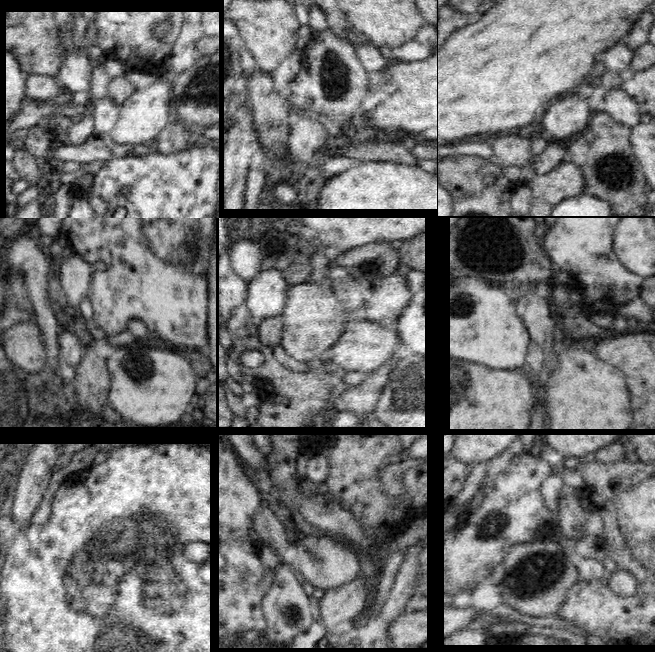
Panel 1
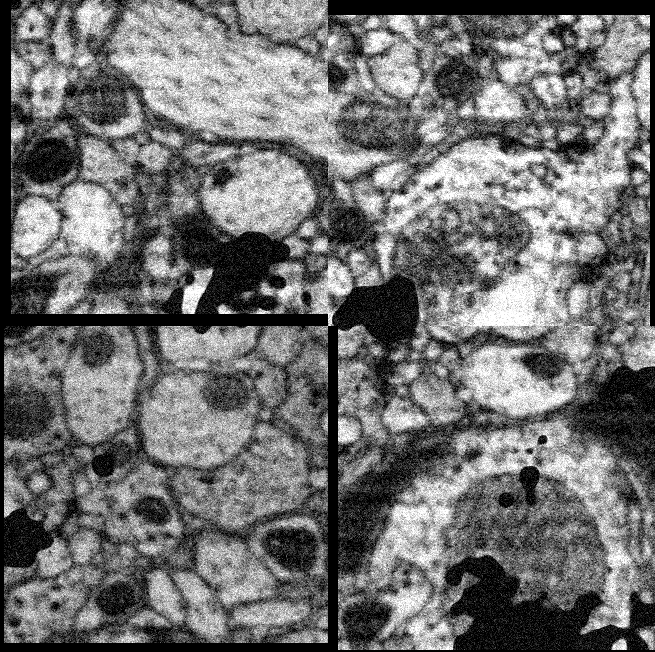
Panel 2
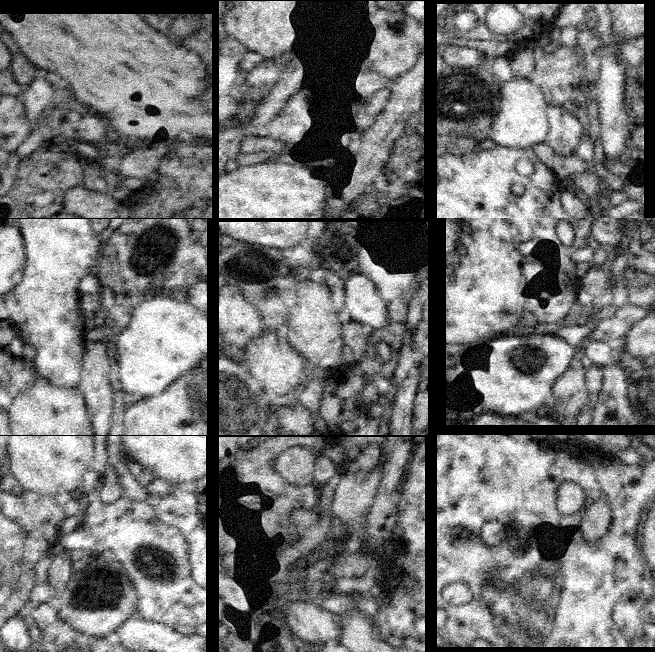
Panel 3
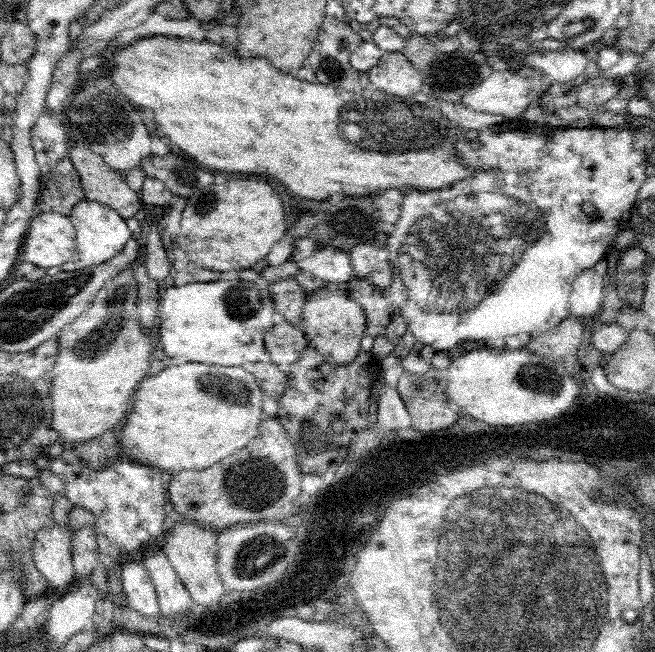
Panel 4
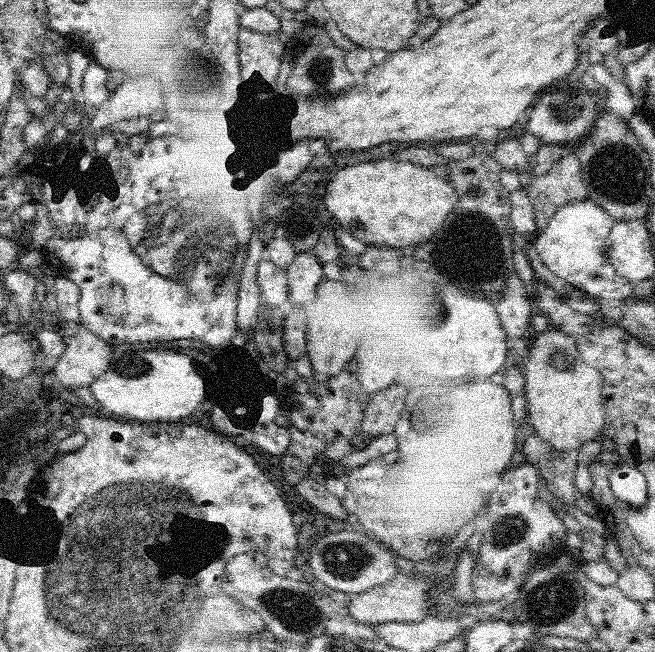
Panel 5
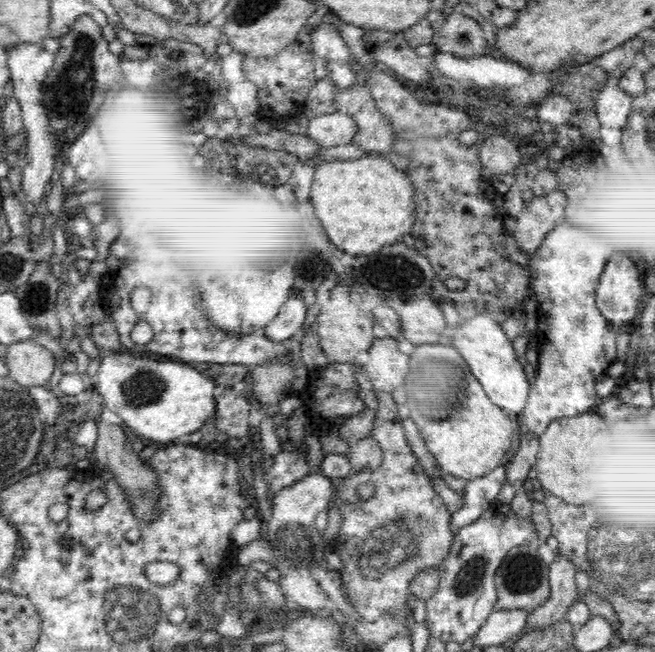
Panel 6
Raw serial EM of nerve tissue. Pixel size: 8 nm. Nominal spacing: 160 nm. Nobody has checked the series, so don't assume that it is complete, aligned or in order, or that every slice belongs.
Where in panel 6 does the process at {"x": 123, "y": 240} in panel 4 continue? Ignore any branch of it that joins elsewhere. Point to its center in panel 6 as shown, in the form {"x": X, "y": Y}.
{"x": 571, "y": 341}

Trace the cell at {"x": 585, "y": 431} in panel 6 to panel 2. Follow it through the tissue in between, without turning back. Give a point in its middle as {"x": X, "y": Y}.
{"x": 100, "y": 384}

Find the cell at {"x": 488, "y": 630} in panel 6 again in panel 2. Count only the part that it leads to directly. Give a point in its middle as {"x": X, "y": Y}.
{"x": 280, "y": 612}

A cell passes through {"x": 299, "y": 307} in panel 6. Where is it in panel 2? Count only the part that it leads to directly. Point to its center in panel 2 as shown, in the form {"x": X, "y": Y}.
{"x": 333, "y": 276}

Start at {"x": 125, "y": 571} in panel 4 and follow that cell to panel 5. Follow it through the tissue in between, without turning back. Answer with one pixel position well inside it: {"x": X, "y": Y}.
{"x": 486, "y": 637}

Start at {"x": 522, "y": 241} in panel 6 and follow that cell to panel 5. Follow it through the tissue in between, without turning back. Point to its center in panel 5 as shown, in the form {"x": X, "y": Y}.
{"x": 564, "y": 183}

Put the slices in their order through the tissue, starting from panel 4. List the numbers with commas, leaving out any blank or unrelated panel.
4, 2, 5, 1, 3, 6

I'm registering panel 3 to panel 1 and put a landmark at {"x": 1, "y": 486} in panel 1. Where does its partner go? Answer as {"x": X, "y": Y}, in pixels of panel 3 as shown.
{"x": 650, "y": 456}

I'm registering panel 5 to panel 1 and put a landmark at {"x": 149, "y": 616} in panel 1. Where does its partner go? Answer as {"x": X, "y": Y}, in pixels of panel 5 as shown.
{"x": 139, "y": 610}

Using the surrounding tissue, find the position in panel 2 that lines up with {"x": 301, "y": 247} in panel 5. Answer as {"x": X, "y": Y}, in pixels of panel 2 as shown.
{"x": 343, "y": 261}

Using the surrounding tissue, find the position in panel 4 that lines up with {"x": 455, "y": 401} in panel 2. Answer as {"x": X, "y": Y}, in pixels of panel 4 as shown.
{"x": 437, "y": 410}

